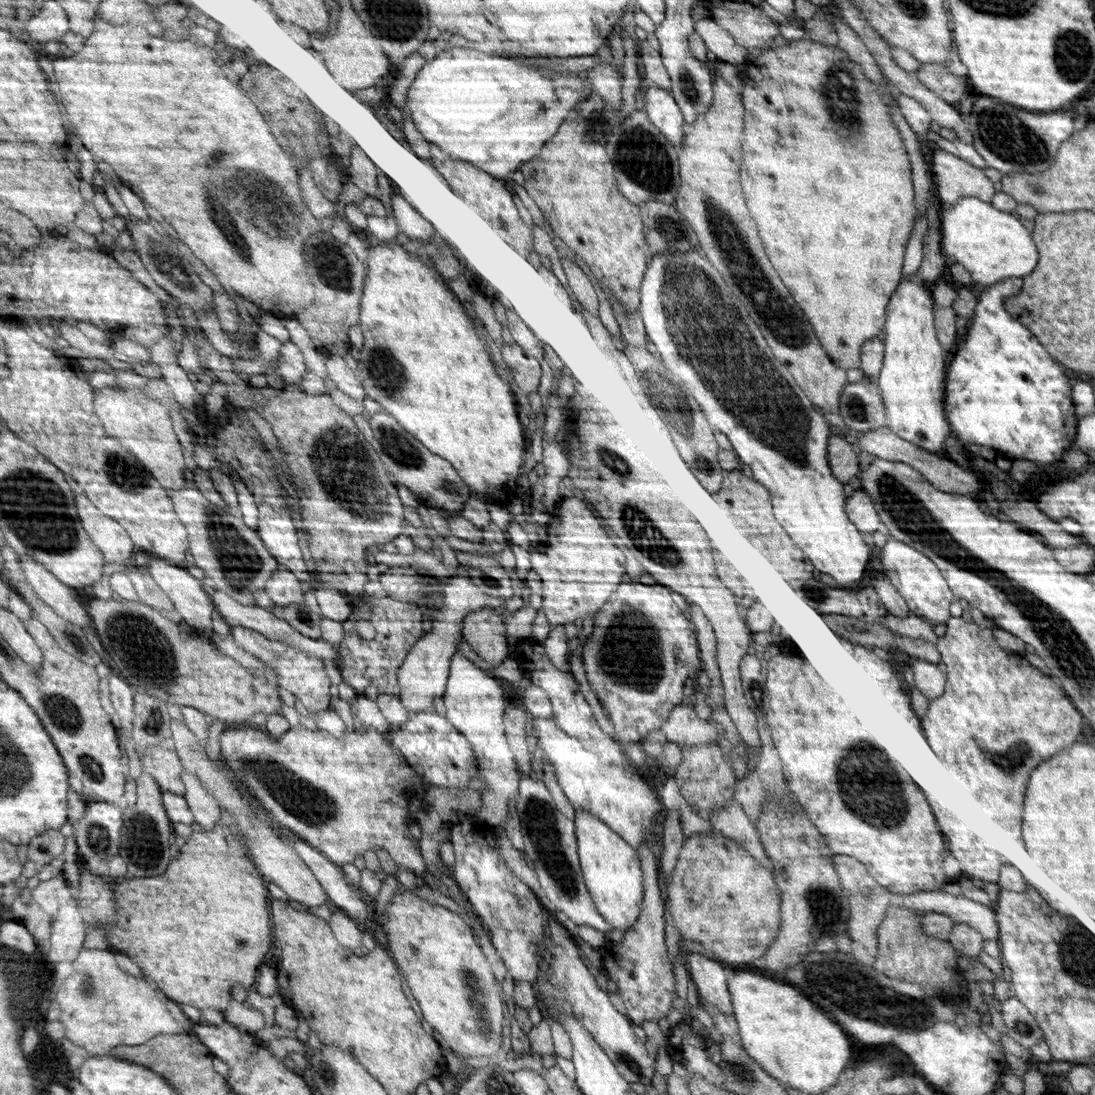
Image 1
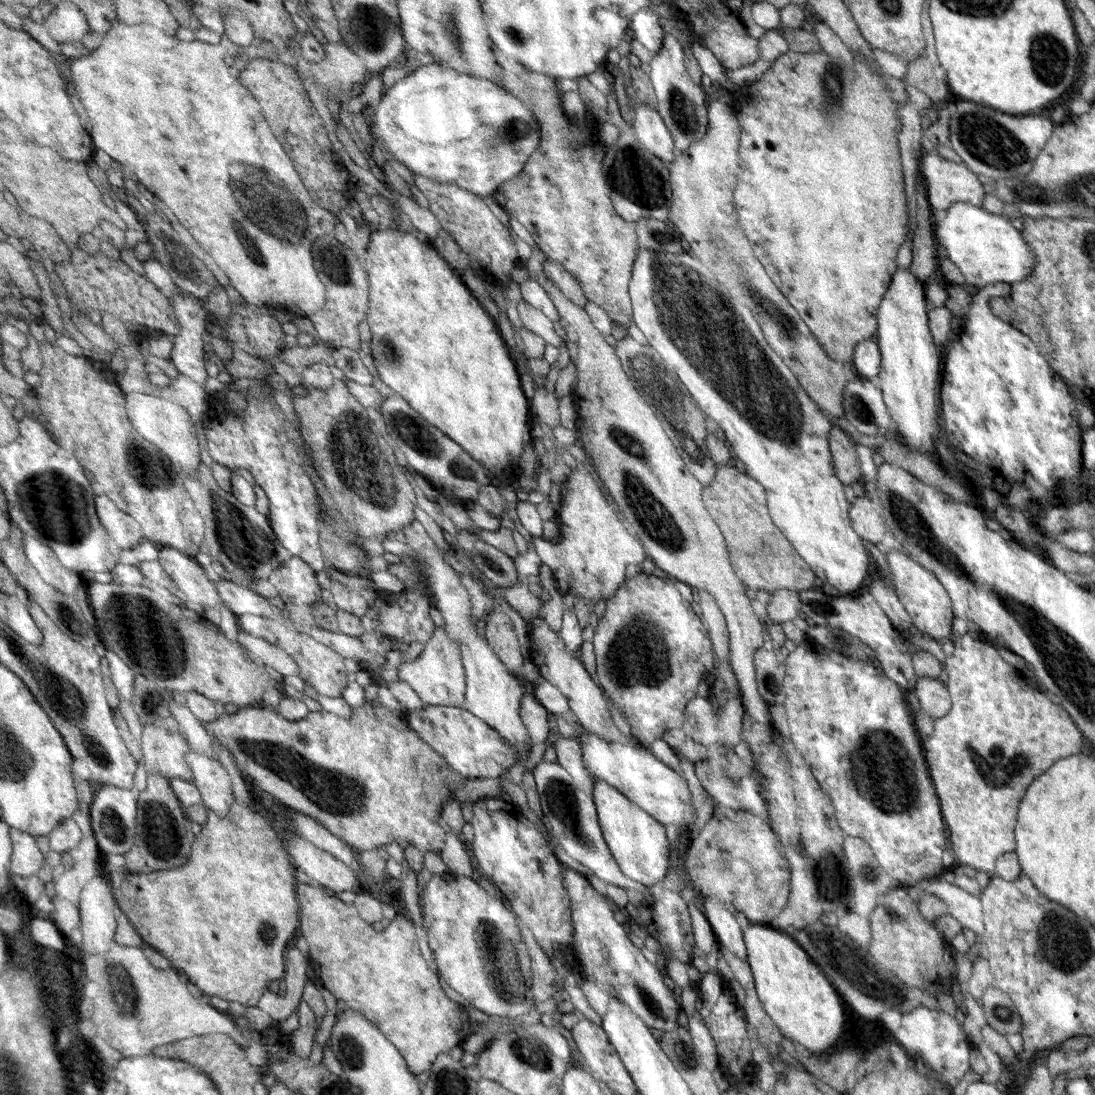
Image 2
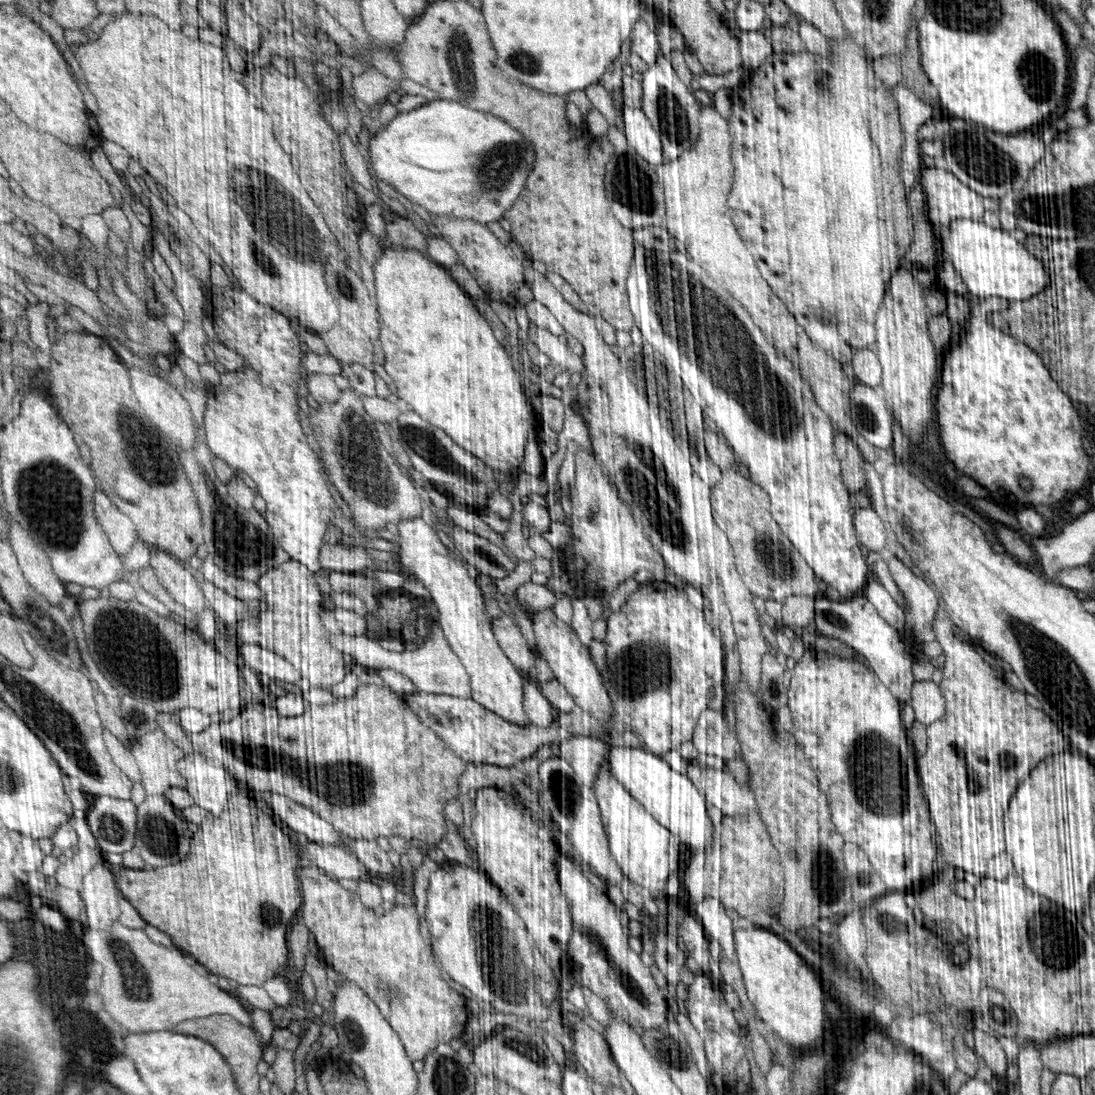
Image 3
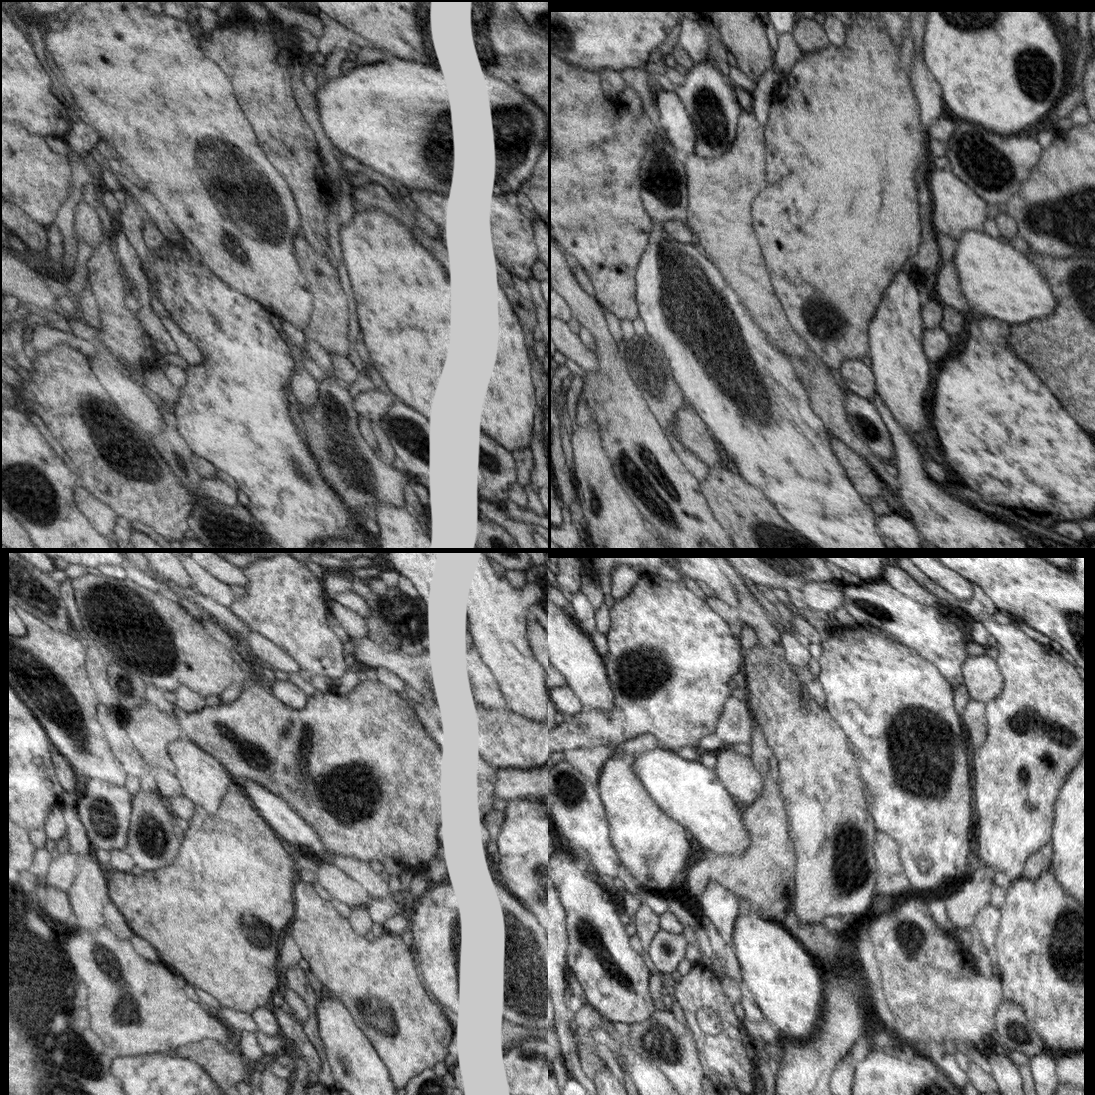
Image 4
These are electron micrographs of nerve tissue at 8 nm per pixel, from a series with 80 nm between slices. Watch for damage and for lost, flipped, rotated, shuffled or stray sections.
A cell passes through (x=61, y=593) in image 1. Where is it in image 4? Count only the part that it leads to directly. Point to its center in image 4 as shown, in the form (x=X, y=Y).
(x=6, y=526)

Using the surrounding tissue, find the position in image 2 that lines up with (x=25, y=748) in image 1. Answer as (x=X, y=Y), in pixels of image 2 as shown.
(x=29, y=732)

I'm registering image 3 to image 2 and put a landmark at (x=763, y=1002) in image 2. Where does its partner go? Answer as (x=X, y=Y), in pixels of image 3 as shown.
(x=755, y=1008)

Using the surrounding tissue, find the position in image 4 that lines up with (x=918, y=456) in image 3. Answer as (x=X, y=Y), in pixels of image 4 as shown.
(x=931, y=470)

